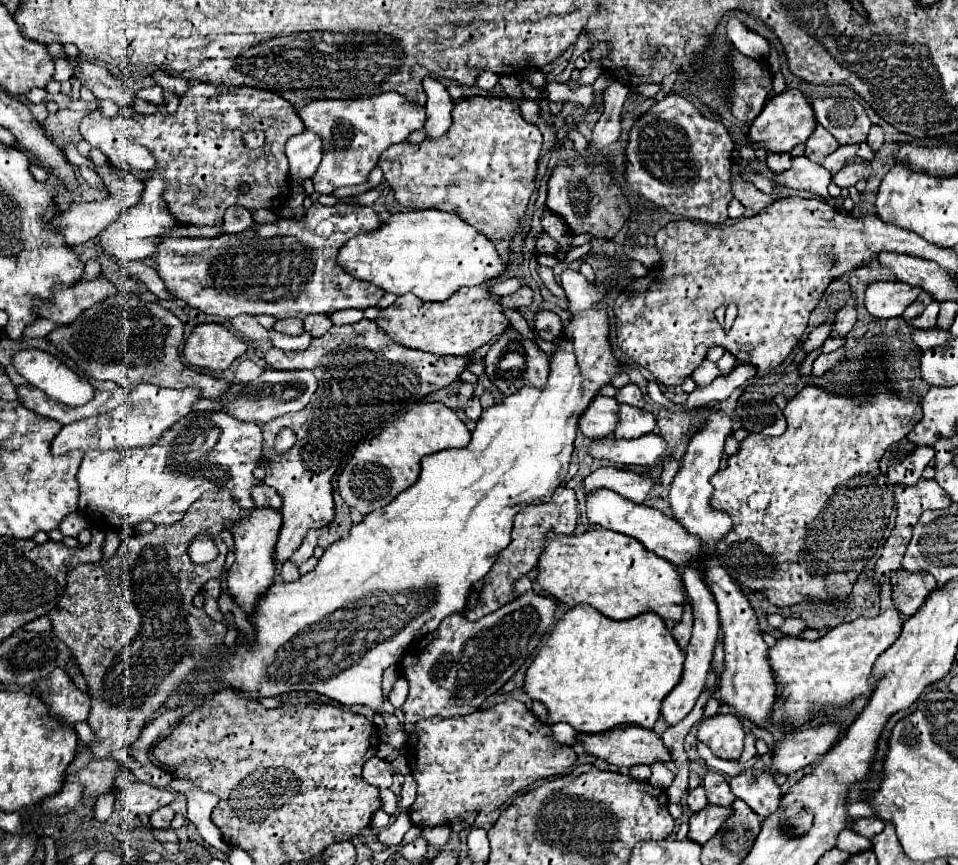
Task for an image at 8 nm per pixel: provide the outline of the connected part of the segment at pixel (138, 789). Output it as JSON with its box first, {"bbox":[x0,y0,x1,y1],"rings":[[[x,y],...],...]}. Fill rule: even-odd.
{"bbox":[122,782,176,816],"rings":[[[134,782],[130,788],[122,792],[124,806],[136,816],[150,816],[158,808],[170,804],[176,796],[170,790],[160,790],[144,782]]]}

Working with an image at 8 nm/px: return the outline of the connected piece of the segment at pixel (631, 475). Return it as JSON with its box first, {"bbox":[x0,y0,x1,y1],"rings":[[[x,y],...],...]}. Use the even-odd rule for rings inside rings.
{"bbox":[584,468,654,502],"rings":[[[600,468],[592,472],[584,480],[584,492],[594,492],[598,488],[608,488],[618,492],[620,496],[632,500],[632,502],[644,502],[652,488],[654,480],[648,476],[640,476],[630,470],[618,470],[618,468]]]}

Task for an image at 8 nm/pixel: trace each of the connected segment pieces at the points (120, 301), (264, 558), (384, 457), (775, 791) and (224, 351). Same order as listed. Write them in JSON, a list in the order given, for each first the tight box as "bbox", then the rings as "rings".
[{"bbox":[46,294,232,402],"rings":[[[116,294],[106,298],[106,302],[100,302],[98,306],[82,312],[72,324],[52,330],[46,338],[58,350],[70,356],[90,378],[112,380],[118,386],[124,386],[128,392],[144,382],[166,388],[196,386],[202,398],[222,402],[232,384],[184,366],[178,350],[182,336],[184,324],[158,302],[122,298]]]},{"bbox":[228,508,282,614],"rings":[[[254,508],[252,514],[232,528],[234,544],[236,544],[236,562],[228,570],[228,592],[232,592],[232,598],[236,604],[250,614],[262,594],[270,588],[274,582],[274,544],[278,540],[278,532],[282,526],[282,514],[280,510],[272,508]]]},{"bbox":[338,402,470,514],"rings":[[[440,402],[418,404],[354,452],[338,476],[340,496],[350,508],[356,508],[360,514],[370,514],[372,510],[390,504],[418,480],[422,456],[446,448],[464,448],[468,442],[470,432],[454,410]]]},{"bbox":[728,770,782,820],"rings":[[[746,770],[740,776],[730,778],[728,784],[734,796],[744,800],[762,820],[768,818],[778,808],[780,798],[782,798],[782,790],[774,782],[770,772],[752,774],[752,770]]]},{"bbox":[184,324,248,370],"rings":[[[198,324],[186,340],[184,356],[192,366],[206,370],[226,370],[248,350],[248,344],[236,338],[222,324]]]}]

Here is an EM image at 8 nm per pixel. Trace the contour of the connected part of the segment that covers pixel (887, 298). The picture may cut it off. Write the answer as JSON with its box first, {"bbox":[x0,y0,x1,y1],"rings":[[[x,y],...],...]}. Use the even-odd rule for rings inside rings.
{"bbox":[864,282,920,318],"rings":[[[872,282],[866,290],[864,304],[874,318],[896,318],[902,316],[918,294],[920,290],[906,282]]]}

